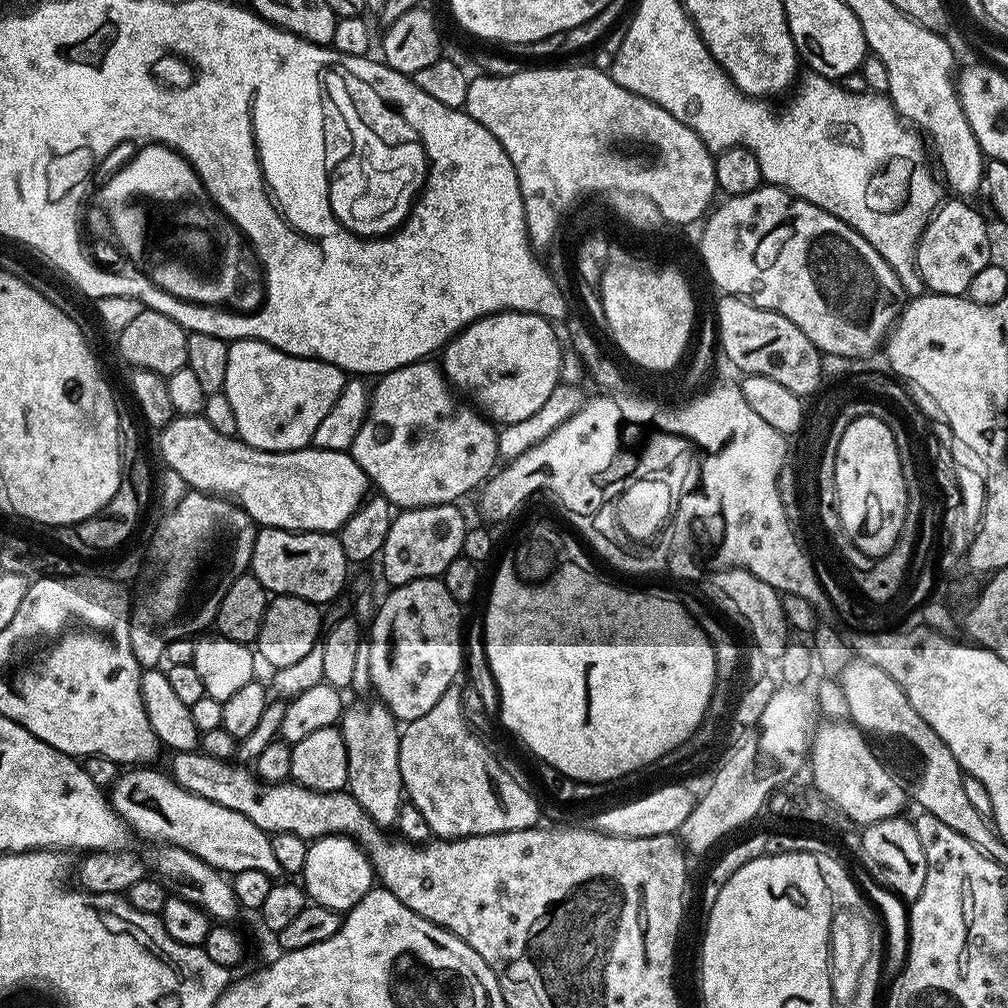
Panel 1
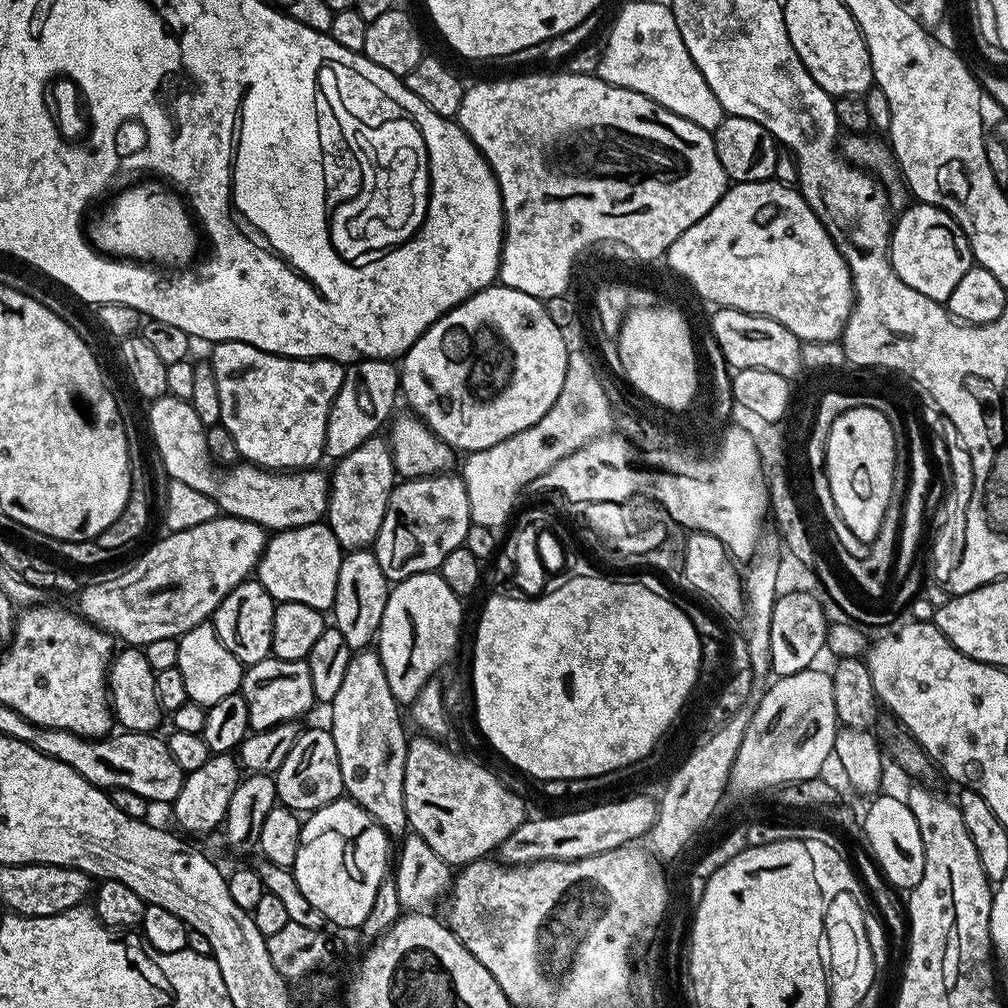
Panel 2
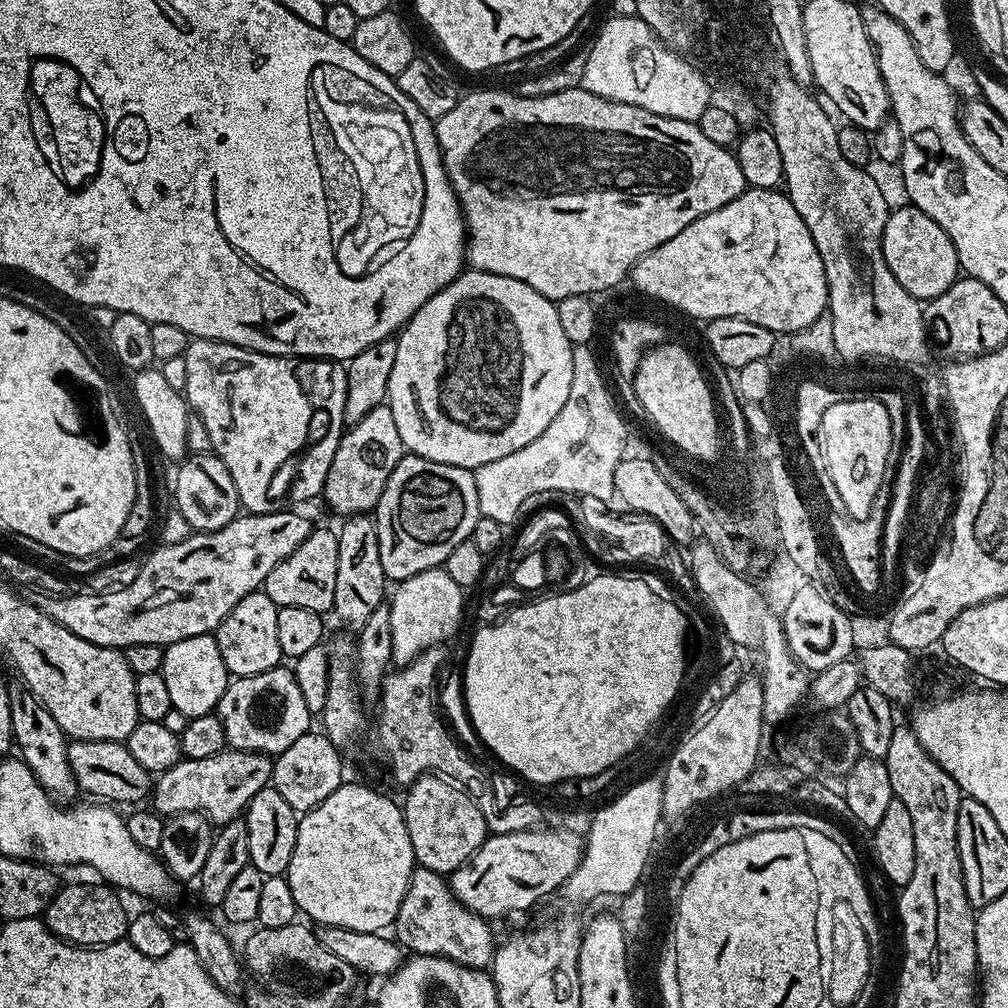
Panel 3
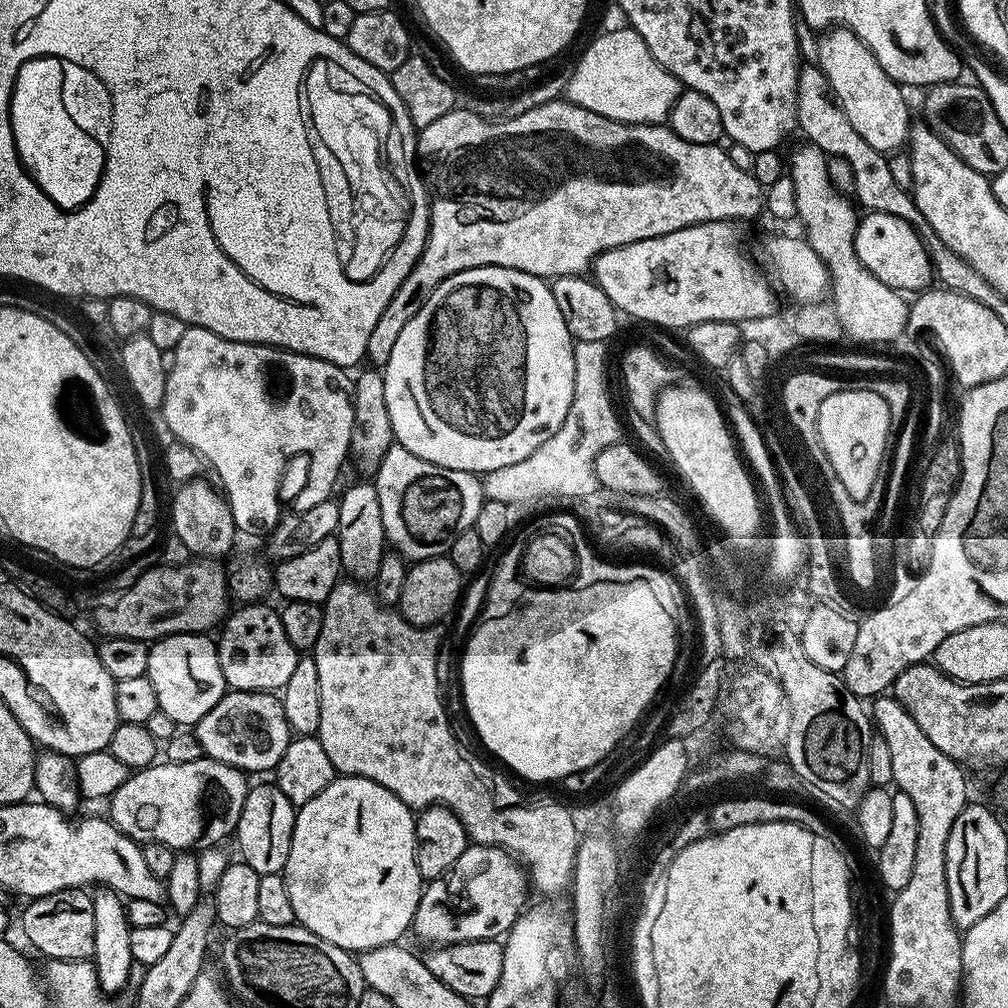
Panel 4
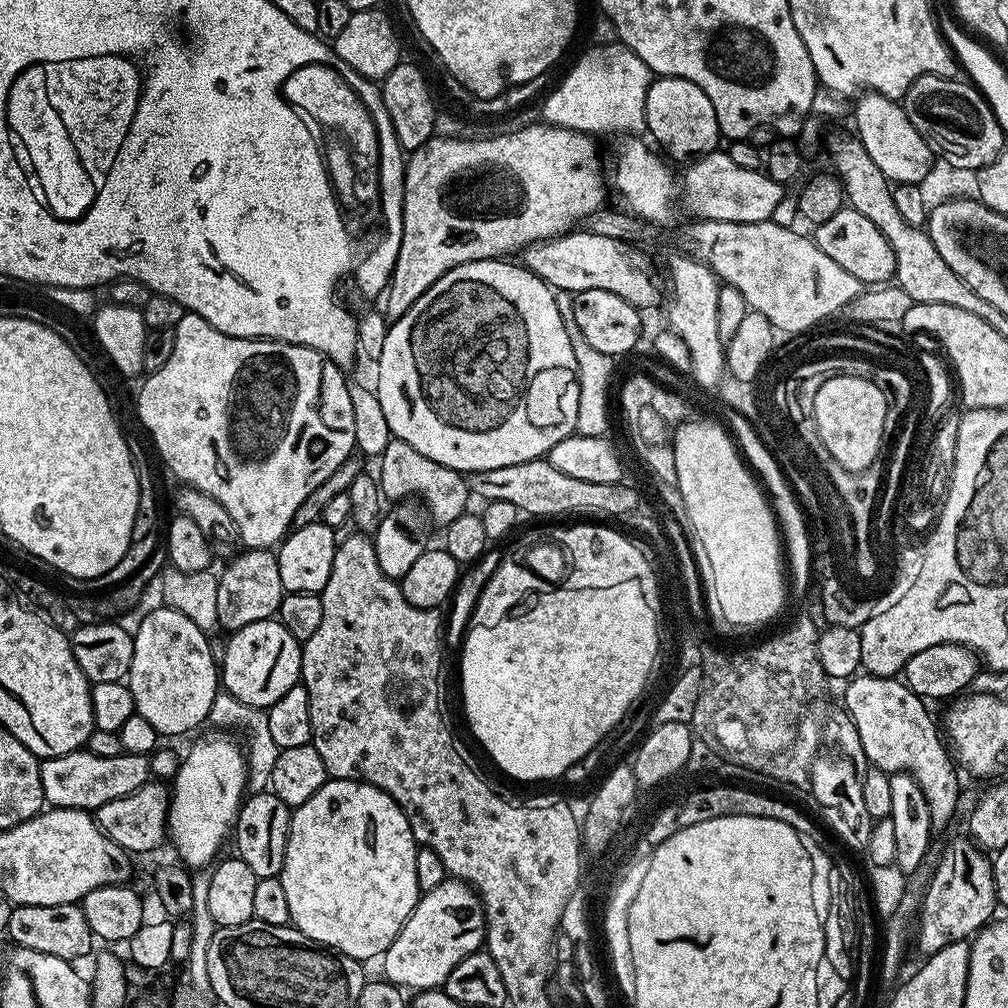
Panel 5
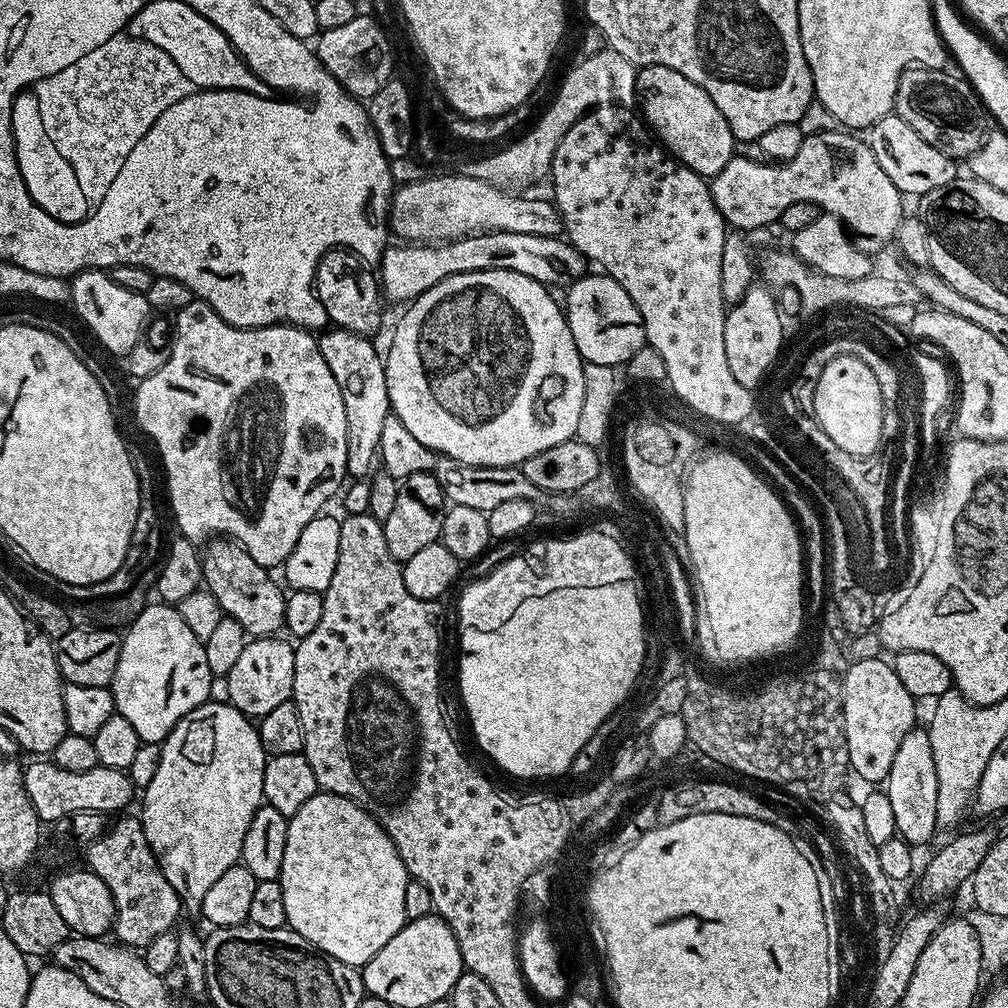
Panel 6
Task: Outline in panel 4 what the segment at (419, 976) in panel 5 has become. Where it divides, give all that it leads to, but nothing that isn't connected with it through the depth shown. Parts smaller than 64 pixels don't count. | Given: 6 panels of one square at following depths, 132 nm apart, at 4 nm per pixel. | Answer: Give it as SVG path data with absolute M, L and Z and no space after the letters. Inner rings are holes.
M472 842L443 879L431 881L421 891L411 931L416 932L422 943L432 944L428 946L494 940L503 937L514 926L529 903L528 892L528 873L515 856L492 844Z

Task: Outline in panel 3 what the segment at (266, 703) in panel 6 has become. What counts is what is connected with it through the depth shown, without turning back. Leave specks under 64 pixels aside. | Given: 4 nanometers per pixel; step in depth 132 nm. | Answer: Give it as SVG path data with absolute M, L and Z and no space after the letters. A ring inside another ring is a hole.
M263 590L251 592L235 606L220 623L214 635L222 662L233 677L262 674L271 668L281 667L282 657L278 646L279 608Z

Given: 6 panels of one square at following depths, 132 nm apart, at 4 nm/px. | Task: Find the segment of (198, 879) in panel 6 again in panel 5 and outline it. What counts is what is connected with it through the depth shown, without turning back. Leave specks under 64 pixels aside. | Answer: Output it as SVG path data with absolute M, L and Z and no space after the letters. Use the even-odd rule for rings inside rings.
M208 730L205 736L198 737L188 753L183 753L180 769L170 784L168 836L180 855L179 863L192 870L203 864L211 865L217 859L216 851L227 836L229 839L233 835L236 816L246 796L248 762L241 745L239 748L227 735L224 730ZM208 788L216 788L217 794L224 796L224 804L220 800L208 800Z

